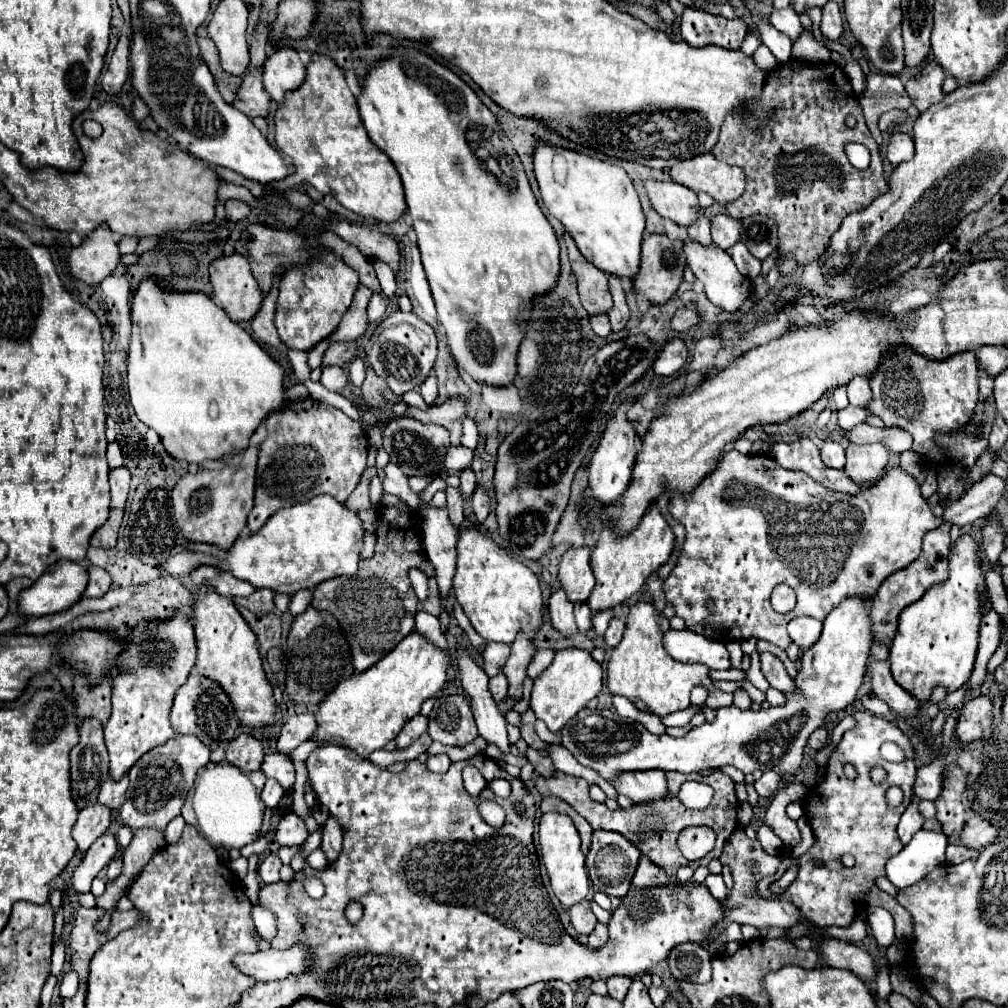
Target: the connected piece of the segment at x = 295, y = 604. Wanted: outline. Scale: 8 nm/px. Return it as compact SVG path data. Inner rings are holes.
M298 590L298 592L292 596L292 600L290 600L288 612L290 612L292 616L302 614L302 612L308 608L310 600L312 600L312 592L310 592L310 590Z

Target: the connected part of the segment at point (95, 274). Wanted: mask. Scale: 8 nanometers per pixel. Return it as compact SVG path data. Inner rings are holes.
M98 224L96 230L72 250L68 266L78 280L86 284L98 284L114 272L114 268L120 264L120 258L122 254L112 230L108 224Z

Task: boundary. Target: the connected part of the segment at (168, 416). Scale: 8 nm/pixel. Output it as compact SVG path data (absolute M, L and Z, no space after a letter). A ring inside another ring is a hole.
M154 276L144 278L138 286L138 290L132 296L132 306L130 306L130 320L132 320L132 328L130 328L130 342L128 342L128 388L130 388L130 402L134 406L136 416L150 428L154 428L166 448L168 454L172 454L178 460L186 460L186 462L194 462L200 464L202 460L216 460L222 458L224 454L230 452L240 452L248 446L248 440L252 436L252 432L258 428L260 420L276 410L282 408L286 404L284 400L284 390L282 390L282 380L284 380L284 368L280 364L276 364L252 338L250 334L240 328L234 320L230 320L230 316L212 302L212 298L204 292L174 292L174 290L166 290L164 286L158 284L158 280Z

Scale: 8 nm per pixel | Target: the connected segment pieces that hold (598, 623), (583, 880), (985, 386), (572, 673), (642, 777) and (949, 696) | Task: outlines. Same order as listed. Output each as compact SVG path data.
M602 610L602 612L594 612L592 614L592 626L596 630L598 636L602 636L608 628L608 622L614 618L614 612L612 610Z
M560 812L542 814L538 826L540 826L540 830L538 830L540 850L542 850L544 866L550 876L552 890L558 896L558 900L570 908L572 904L584 900L588 894L588 872L586 872L586 864L584 864L586 856L580 852L580 834L578 834L574 822L570 820L570 816L560 814Z
M985 372L979 374L979 400L987 400L993 392L994 379L988 376Z
M564 648L558 650L554 662L534 680L534 688L530 694L530 706L536 718L544 720L550 732L560 732L564 724L576 716L586 704L596 698L602 690L602 666L590 656L588 650L582 648Z
M630 772L616 780L614 788L628 796L636 804L652 804L654 800L664 800L668 796L668 782L664 772Z
M960 688L956 692L946 692L946 698L942 702L938 702L938 708L946 710L950 706L958 706L962 702L962 696L964 696L964 688Z

